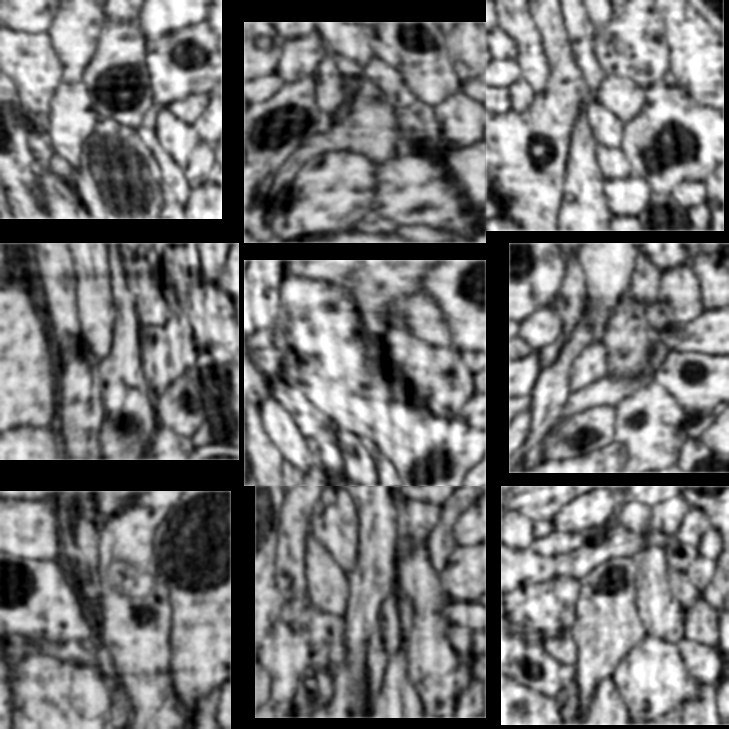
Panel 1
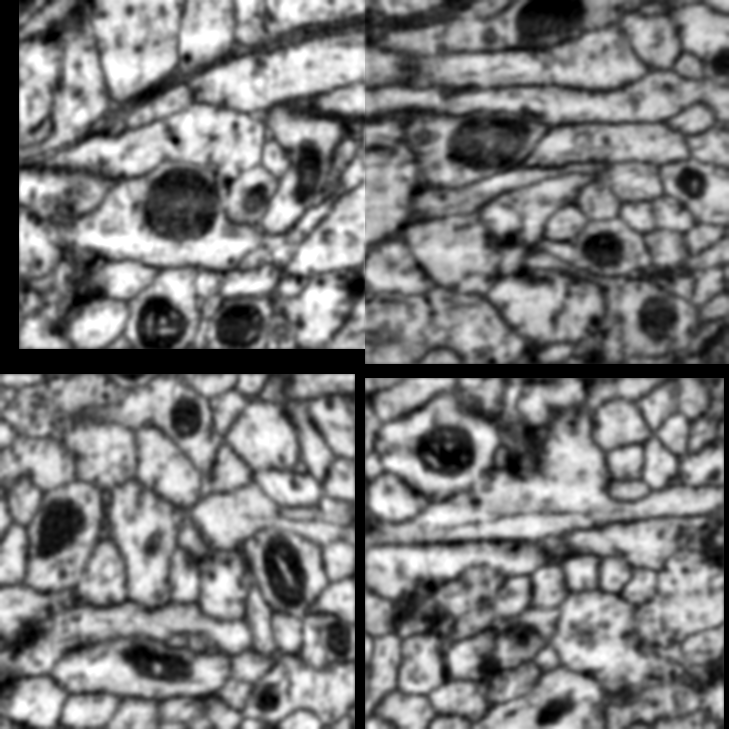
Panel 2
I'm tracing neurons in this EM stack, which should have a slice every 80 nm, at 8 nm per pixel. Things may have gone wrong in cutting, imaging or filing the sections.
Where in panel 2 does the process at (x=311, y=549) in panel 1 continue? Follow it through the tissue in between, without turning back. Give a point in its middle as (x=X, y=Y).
(x=99, y=322)

